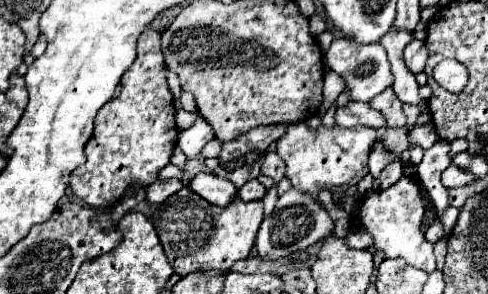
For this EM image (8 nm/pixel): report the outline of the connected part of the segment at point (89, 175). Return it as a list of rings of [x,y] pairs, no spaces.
[[[144,30],[138,40],[138,56],[122,76],[122,92],[104,104],[96,116],[94,134],[86,144],[86,162],[70,174],[72,192],[92,208],[114,206],[126,188],[134,184],[152,184],[158,170],[170,162],[176,146],[175,99],[166,82],[160,34]]]

